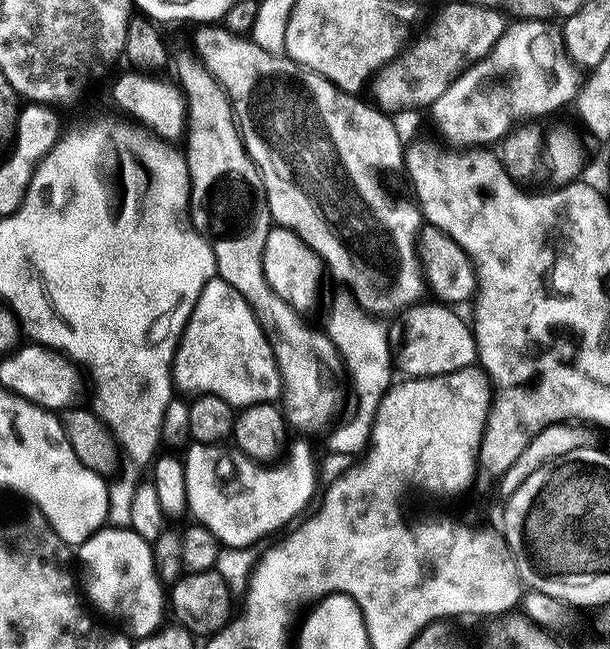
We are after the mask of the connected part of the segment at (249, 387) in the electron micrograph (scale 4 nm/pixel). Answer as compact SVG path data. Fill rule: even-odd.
M213 278L206 282L205 288L198 295L197 304L186 322L176 354L172 357L172 379L175 387L191 394L217 396L243 410L253 404L266 404L275 401L281 395L280 371L272 353L272 344L268 334L256 321L252 308L225 280Z

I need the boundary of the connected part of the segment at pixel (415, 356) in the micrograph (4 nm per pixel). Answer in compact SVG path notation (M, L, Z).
M417 302L403 309L404 329L400 332L400 349L394 352L394 364L408 378L441 376L459 368L469 368L478 360L473 329L459 316L459 311L440 302Z

